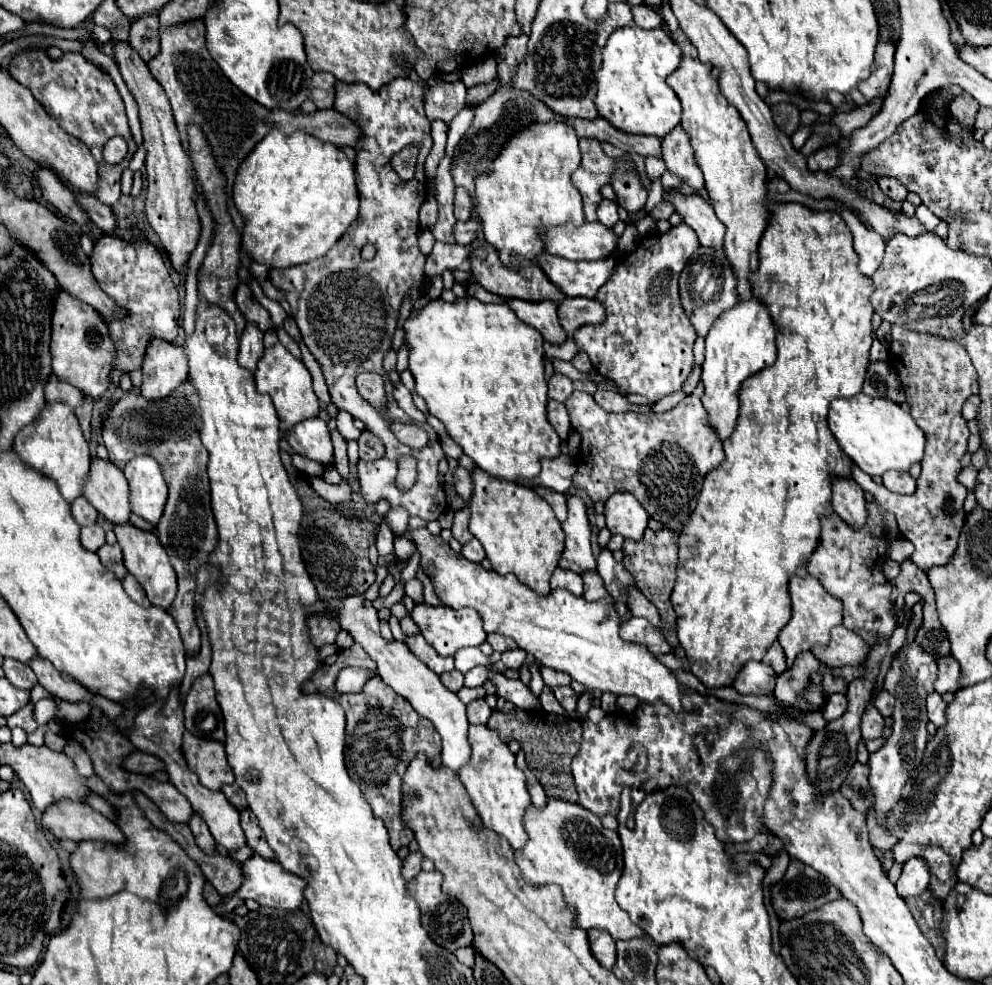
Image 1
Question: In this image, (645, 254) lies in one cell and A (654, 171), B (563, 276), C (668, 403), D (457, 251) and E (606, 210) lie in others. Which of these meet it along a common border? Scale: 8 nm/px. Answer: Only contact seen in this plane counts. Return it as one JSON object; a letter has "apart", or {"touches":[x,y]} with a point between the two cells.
{"A":"apart","B":{"touches":[608,279]},"C":{"touches":[667,395]},"D":"apart","E":"apart"}

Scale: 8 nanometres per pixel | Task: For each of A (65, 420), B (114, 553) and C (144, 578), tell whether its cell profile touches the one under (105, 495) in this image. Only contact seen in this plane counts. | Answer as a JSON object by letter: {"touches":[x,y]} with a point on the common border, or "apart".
{"A":{"touches":[87,477]},"B":"apart","C":{"touches":[121,524]}}

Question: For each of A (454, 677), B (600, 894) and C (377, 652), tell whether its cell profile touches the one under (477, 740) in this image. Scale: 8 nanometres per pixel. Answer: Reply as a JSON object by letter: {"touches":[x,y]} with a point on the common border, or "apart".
{"A":"apart","B":{"touches":[525,830]},"C":{"touches":[471,751]}}

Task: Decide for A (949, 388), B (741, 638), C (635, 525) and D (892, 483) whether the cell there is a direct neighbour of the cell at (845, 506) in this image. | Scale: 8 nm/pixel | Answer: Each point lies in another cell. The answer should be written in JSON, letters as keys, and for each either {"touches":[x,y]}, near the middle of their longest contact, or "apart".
{"A":{"touches":[859,485]},"B":{"touches":[831,490]},"C":"apart","D":"apart"}

